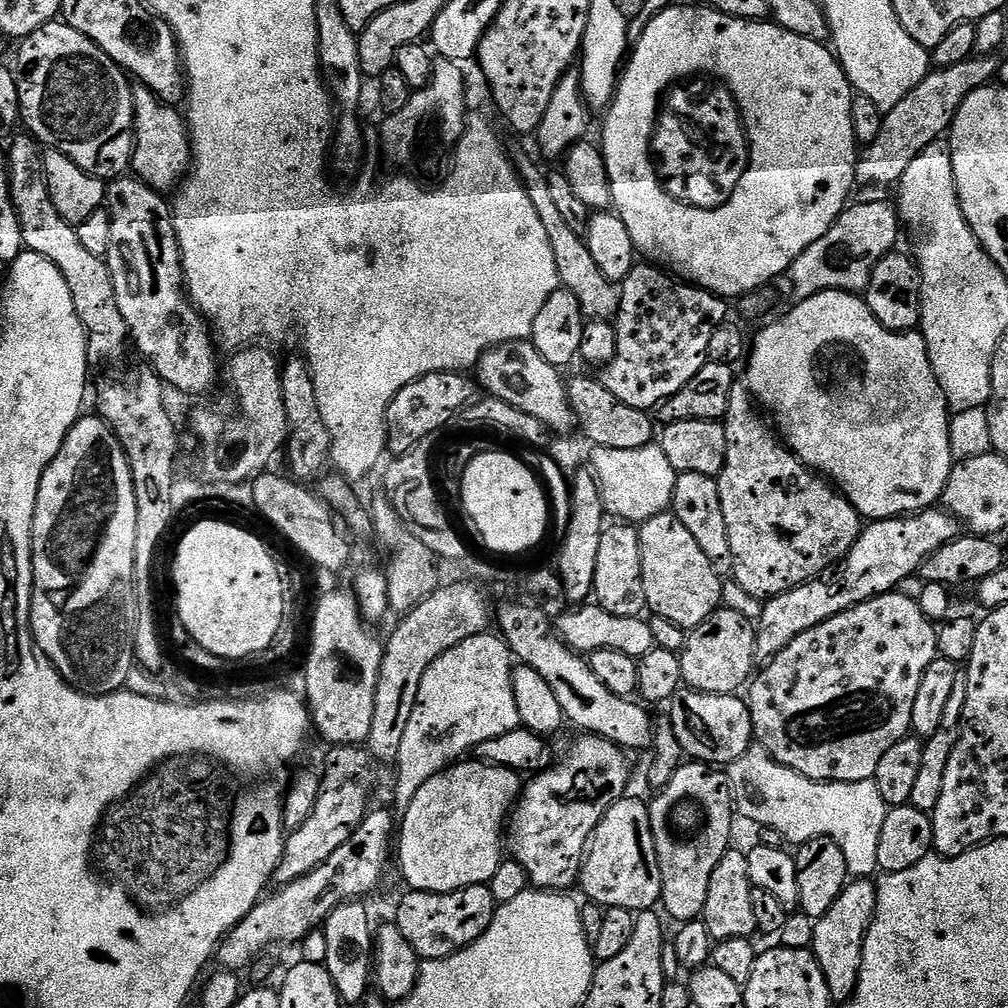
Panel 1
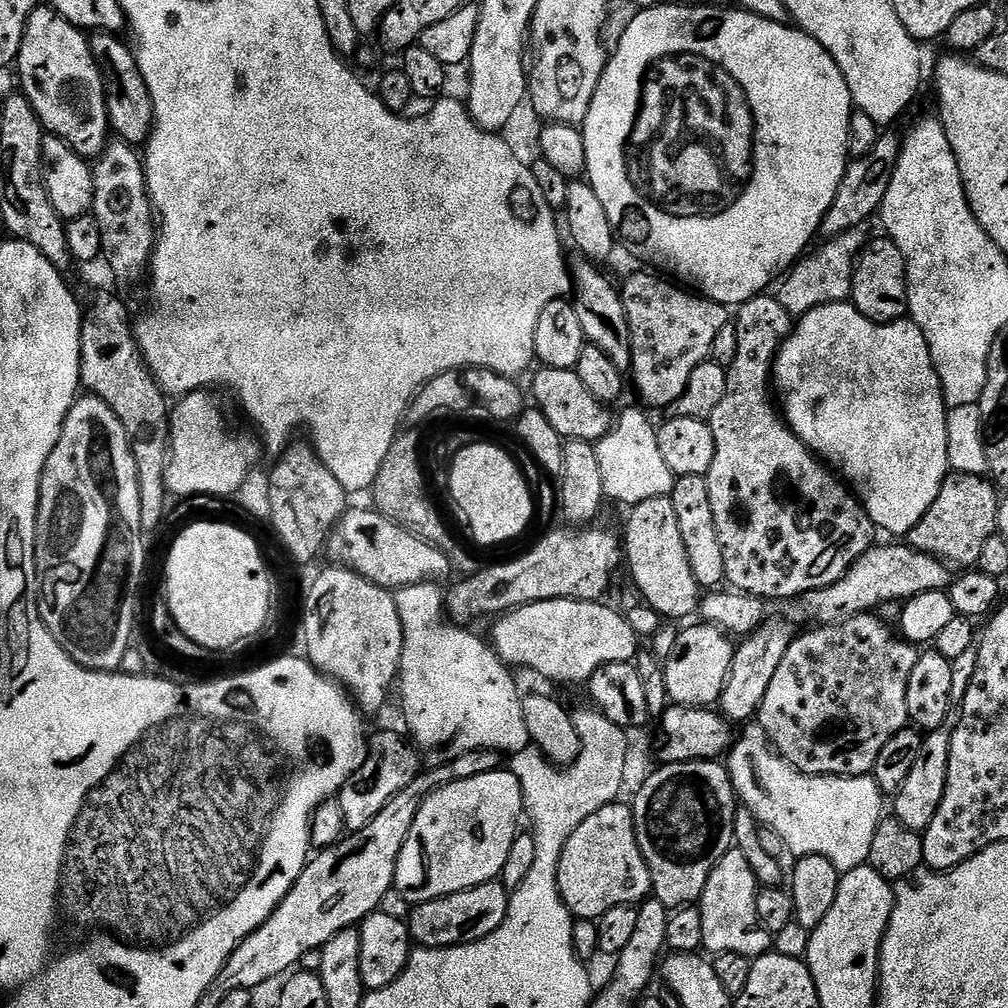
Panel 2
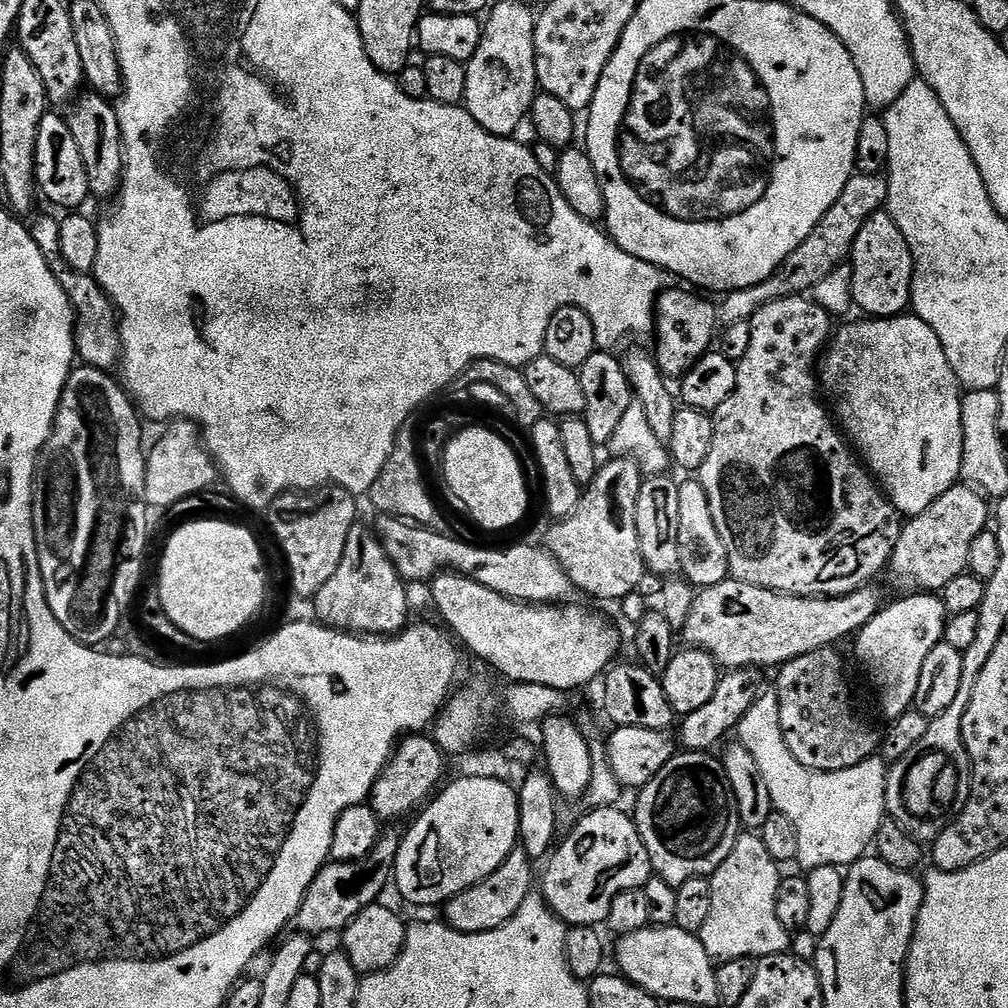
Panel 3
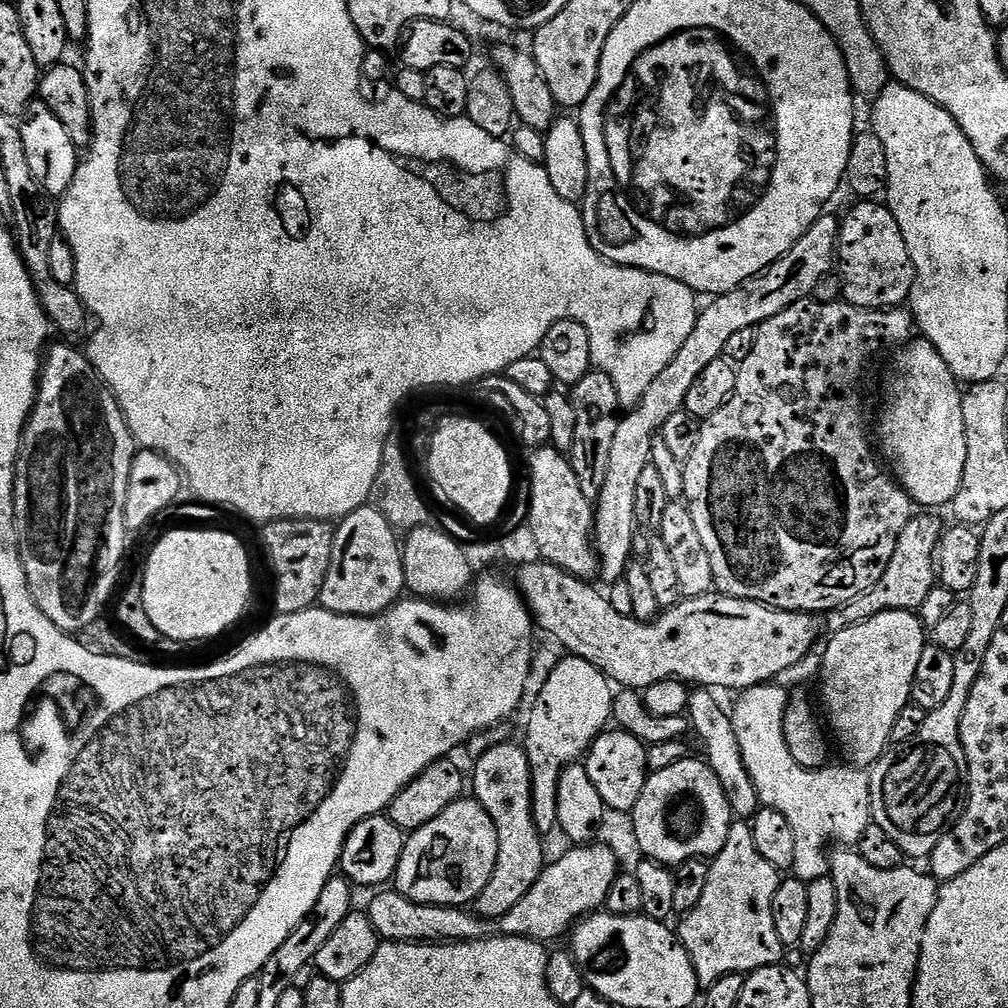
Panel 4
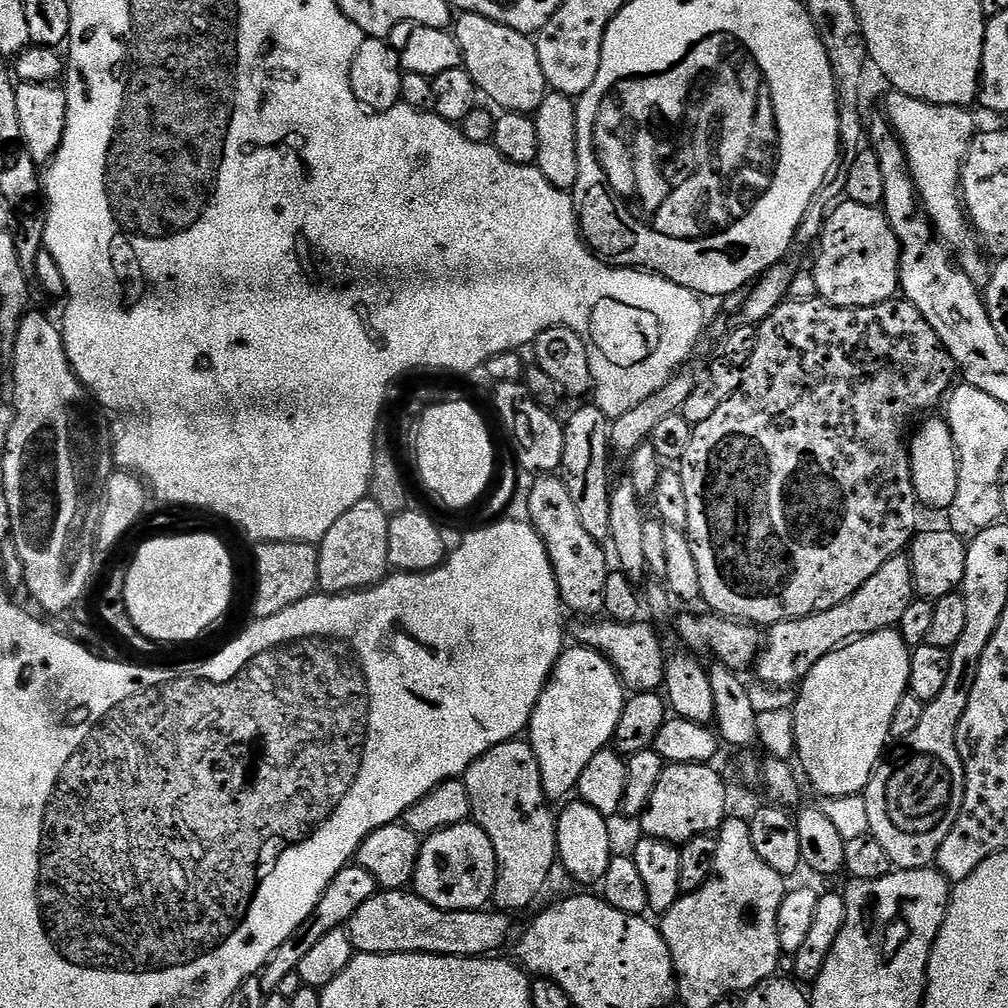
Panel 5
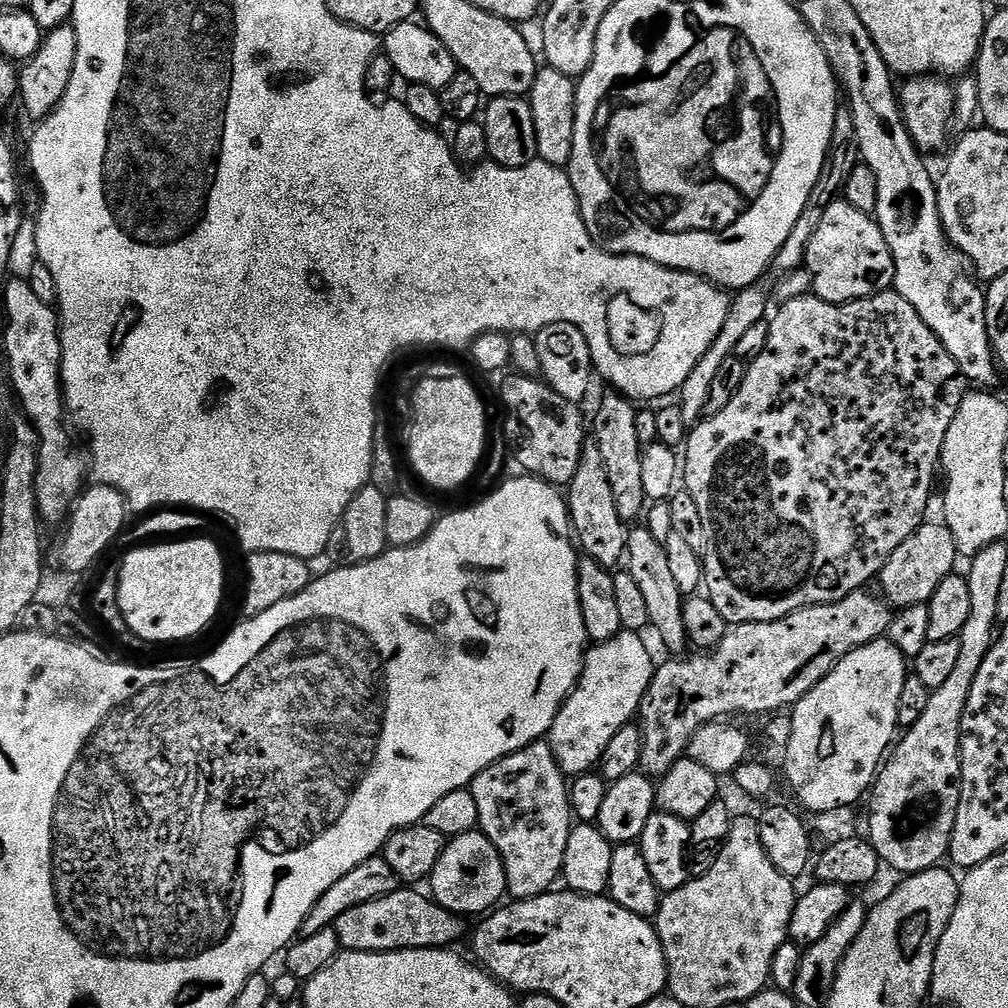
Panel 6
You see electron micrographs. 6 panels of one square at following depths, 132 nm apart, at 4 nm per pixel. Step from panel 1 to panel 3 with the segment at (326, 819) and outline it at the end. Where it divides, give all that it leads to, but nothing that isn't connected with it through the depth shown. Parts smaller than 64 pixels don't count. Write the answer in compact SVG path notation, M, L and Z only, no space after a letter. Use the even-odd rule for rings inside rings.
M424 734L405 735L397 743L388 764L380 771L370 795L370 808L381 821L411 817L441 787L444 770L446 774L446 756L433 739L428 737L427 740L426 737Z

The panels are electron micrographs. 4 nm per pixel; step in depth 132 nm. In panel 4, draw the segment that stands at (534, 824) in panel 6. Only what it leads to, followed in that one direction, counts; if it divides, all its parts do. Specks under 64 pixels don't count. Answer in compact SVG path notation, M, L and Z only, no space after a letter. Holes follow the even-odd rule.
M501 742L486 750L481 757L474 760L476 769L470 772L470 792L480 805L490 814L498 830L498 858L490 882L478 894L474 902L476 915L483 920L495 922L500 920L538 882L546 867L542 833L534 826L532 813L532 783L530 782L530 762L519 743Z

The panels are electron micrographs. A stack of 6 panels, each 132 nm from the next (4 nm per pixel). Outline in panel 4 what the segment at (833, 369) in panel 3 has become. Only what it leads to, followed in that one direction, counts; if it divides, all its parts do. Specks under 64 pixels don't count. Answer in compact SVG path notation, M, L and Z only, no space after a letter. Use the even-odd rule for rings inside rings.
M913 339L896 354L892 385L880 412L878 448L882 456L884 451L883 459L892 463L891 475L908 492L913 505L936 510L932 508L951 505L962 486L966 466L962 384L928 340Z

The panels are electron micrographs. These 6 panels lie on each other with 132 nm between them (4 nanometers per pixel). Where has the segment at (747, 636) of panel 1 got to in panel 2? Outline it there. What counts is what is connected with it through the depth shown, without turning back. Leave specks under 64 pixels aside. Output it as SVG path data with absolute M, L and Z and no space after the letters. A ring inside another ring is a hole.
M699 623L693 628L684 626L679 629L677 642L662 664L668 699L676 706L703 708L715 705L730 674L734 651L733 637L717 628L715 624Z

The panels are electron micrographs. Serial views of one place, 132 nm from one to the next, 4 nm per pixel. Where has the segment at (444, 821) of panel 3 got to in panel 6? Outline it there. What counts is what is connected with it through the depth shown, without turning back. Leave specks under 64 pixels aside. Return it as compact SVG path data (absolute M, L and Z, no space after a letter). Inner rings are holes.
M479 830L453 836L445 843L442 854L432 871L431 884L431 899L441 904L446 910L457 914L487 913L505 899L508 890L502 858L494 842L490 842L490 838Z

